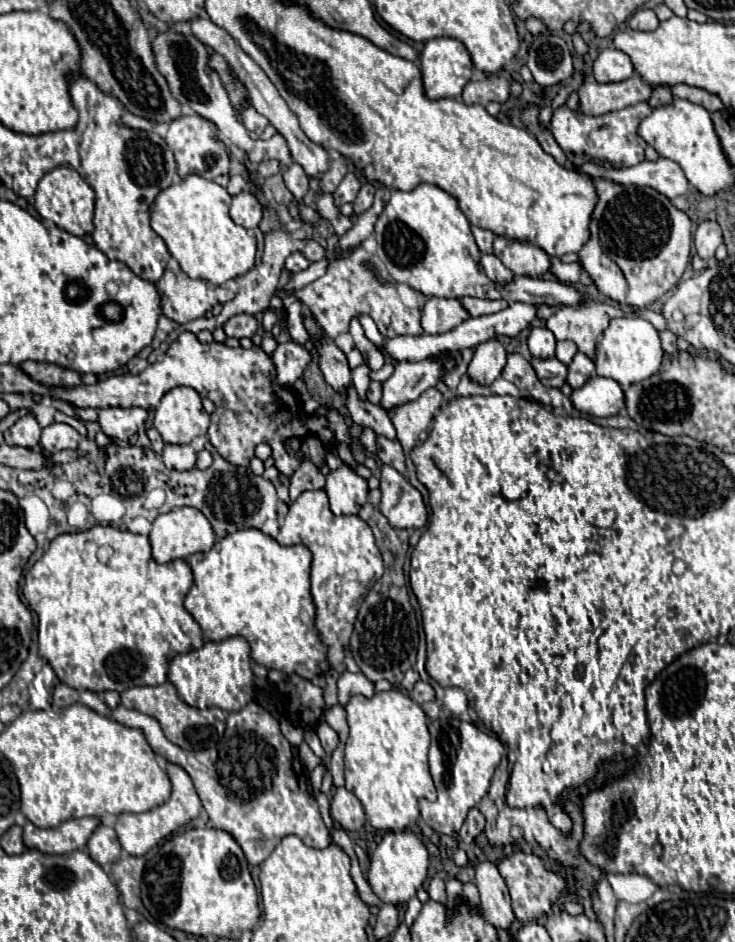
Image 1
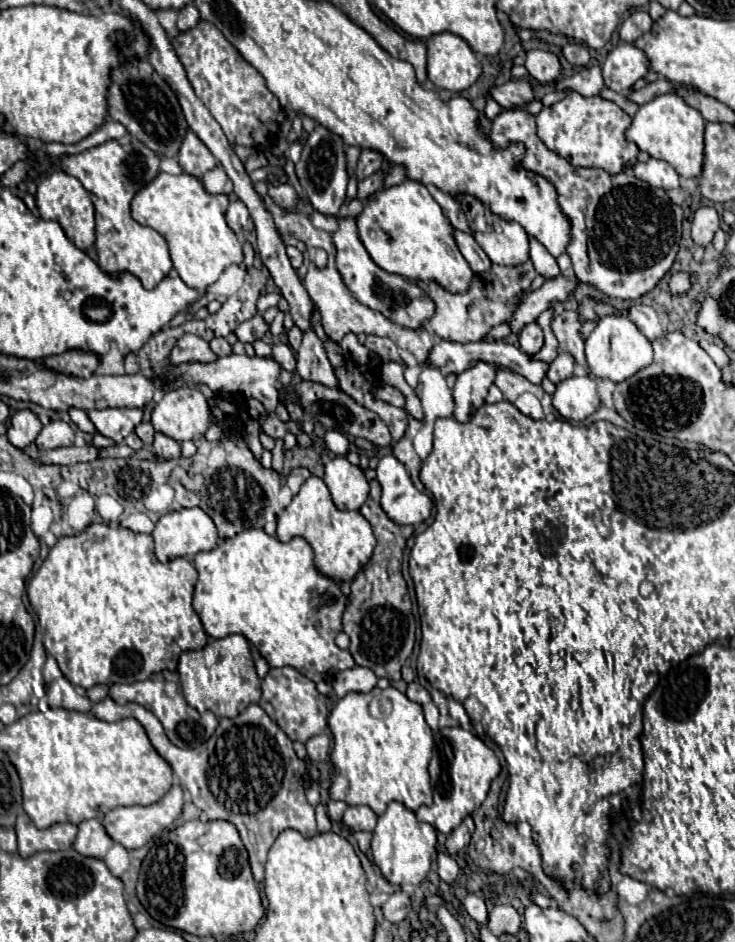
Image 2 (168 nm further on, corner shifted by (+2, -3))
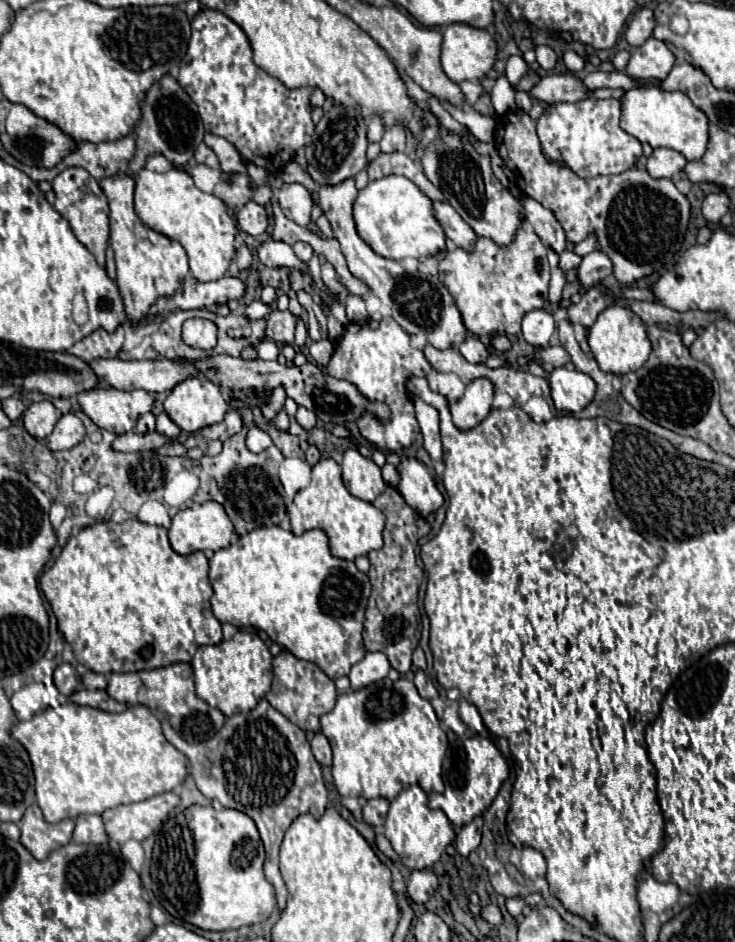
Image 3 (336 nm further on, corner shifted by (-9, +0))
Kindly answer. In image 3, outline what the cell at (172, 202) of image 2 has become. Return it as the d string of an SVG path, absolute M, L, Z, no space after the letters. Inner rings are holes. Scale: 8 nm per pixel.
M141 169L135 173L135 213L153 231L179 241L187 255L191 273L197 281L217 281L225 275L229 261L235 257L235 221L227 215L225 205L215 195L203 193L195 187L189 173L173 169L169 173L155 173Z

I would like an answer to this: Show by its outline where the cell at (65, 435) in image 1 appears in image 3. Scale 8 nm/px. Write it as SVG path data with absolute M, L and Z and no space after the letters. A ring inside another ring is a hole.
M67 413L63 415L53 433L45 439L45 445L51 449L51 451L59 451L59 449L71 449L75 445L79 445L85 437L85 425L81 423L81 419L73 413Z

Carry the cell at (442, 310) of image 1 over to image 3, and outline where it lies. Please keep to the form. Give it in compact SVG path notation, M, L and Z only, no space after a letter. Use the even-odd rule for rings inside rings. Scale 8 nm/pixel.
M521 227L515 241L503 249L487 237L477 237L471 251L453 247L445 259L439 263L439 279L453 295L465 327L473 335L493 335L505 333L515 335L521 331L523 313L539 309L547 301L549 289L549 261L547 249L541 239L531 231Z

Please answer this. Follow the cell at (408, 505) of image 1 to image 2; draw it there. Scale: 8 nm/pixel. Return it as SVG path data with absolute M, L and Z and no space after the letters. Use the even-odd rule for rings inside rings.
M394 454L380 458L376 474L382 486L380 504L392 522L416 526L430 516L432 500L416 490L404 464L398 462Z

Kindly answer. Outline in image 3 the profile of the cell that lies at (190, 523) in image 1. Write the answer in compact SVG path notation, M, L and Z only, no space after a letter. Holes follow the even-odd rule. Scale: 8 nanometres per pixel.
M207 501L207 503L193 503L191 507L181 509L175 517L173 523L169 527L169 541L171 547L179 553L179 555L189 555L195 551L219 551L223 547L229 545L229 539L233 535L233 523L227 517L223 505L219 505L217 501Z

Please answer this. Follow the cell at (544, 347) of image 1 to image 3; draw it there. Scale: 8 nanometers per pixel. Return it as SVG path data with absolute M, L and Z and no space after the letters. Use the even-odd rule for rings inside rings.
M533 309L523 317L523 337L533 347L547 347L553 331L553 313L547 309Z

